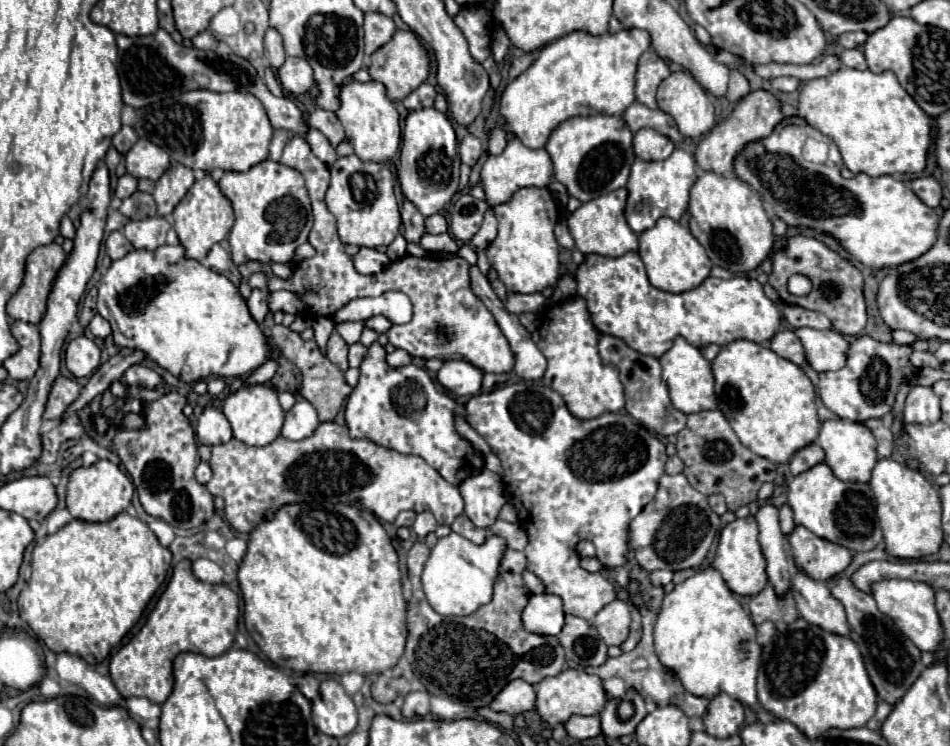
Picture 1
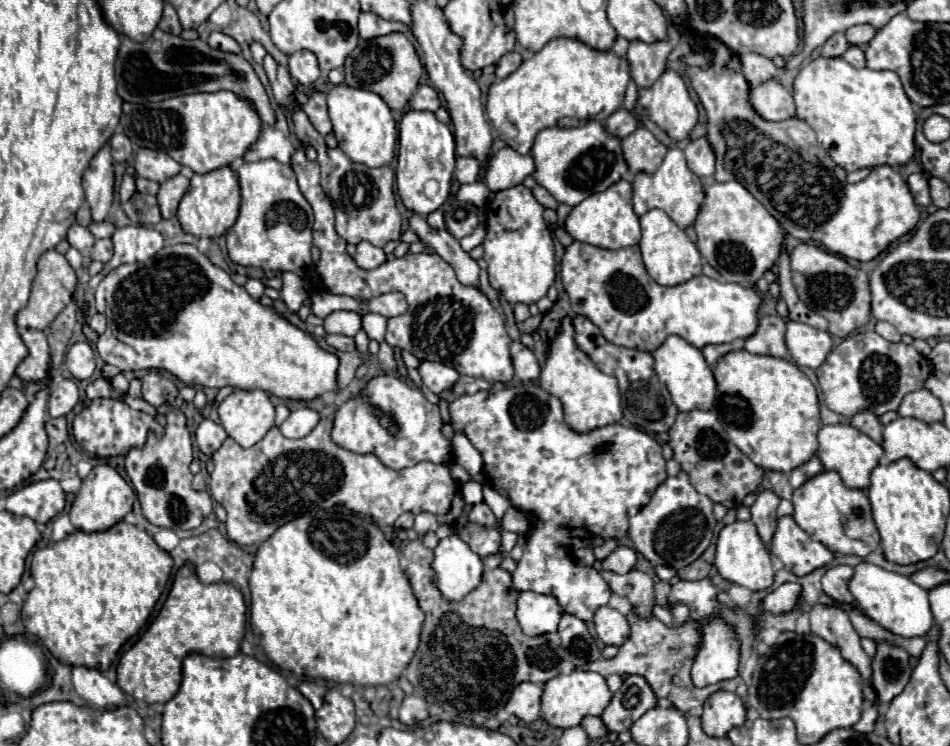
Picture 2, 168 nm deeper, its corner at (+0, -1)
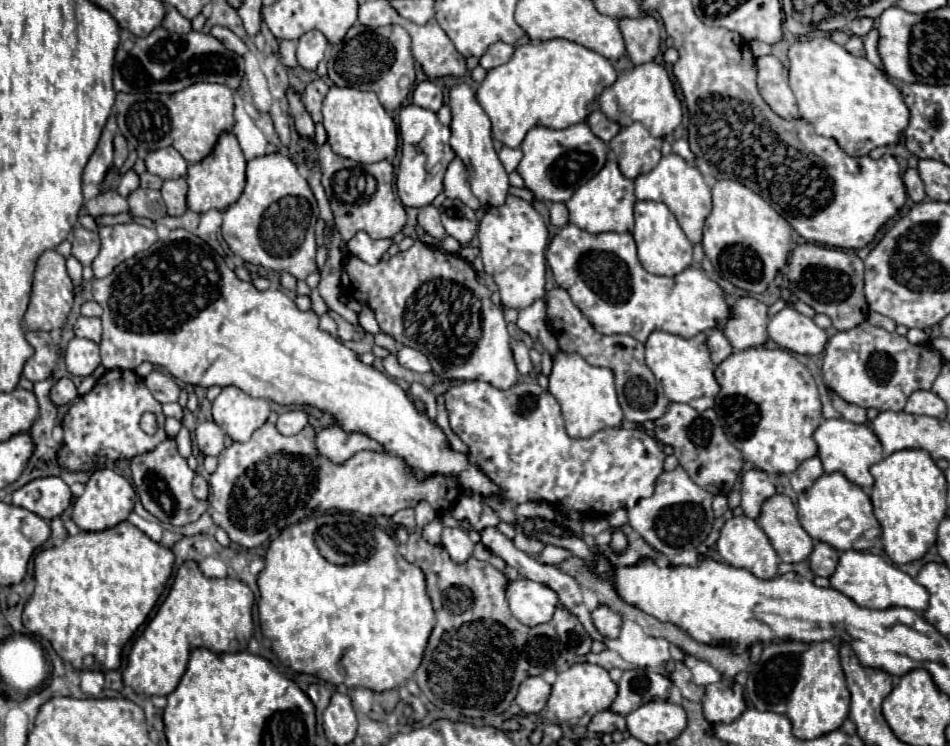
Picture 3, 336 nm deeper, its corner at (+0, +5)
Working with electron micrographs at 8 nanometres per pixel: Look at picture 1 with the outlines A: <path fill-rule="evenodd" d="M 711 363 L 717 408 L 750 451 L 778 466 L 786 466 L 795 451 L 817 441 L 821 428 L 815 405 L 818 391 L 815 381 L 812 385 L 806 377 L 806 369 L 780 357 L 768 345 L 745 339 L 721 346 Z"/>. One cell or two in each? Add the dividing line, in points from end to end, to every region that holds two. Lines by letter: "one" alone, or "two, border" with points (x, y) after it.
A: one

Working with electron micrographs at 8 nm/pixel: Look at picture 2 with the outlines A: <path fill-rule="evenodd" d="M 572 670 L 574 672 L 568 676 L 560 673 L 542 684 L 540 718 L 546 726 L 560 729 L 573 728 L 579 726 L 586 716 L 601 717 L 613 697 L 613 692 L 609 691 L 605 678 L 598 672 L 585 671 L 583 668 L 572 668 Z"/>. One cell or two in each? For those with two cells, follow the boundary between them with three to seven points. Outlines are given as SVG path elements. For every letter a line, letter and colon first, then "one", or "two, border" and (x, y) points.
A: one

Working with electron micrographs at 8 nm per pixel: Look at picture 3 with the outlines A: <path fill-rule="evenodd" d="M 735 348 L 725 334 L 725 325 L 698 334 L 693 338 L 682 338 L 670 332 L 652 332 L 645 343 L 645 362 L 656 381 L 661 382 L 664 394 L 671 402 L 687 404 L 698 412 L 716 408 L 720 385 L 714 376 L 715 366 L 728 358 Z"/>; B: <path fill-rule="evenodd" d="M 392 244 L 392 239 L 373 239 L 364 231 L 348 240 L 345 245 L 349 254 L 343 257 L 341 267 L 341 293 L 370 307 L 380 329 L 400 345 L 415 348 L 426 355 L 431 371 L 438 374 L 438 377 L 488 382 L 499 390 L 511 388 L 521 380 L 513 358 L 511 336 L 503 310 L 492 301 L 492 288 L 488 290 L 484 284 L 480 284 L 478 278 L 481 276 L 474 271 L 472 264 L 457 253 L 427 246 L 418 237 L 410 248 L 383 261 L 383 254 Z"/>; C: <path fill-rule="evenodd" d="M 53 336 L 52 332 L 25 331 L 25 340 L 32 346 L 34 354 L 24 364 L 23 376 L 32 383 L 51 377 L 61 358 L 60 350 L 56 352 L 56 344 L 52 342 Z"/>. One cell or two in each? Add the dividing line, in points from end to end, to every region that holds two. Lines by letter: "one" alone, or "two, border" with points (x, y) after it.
A: two, border (707, 333), (705, 343), (710, 359), (715, 365)
B: two, border (348, 254), (359, 257), (371, 264), (381, 261)
C: one

